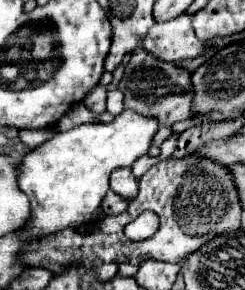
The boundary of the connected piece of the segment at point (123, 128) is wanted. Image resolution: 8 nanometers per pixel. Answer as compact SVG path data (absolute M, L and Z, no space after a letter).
M124 110L120 116L116 116L110 124L82 124L78 128L72 128L68 132L56 132L52 138L48 138L44 144L30 150L22 162L18 164L18 186L30 200L30 218L20 230L20 236L24 240L42 238L54 232L60 232L64 228L80 226L92 220L94 212L98 210L106 190L110 174L116 168L132 166L132 162L144 154L148 154L148 148L152 146L154 132L158 130L158 122L152 118L144 118L136 112Z

